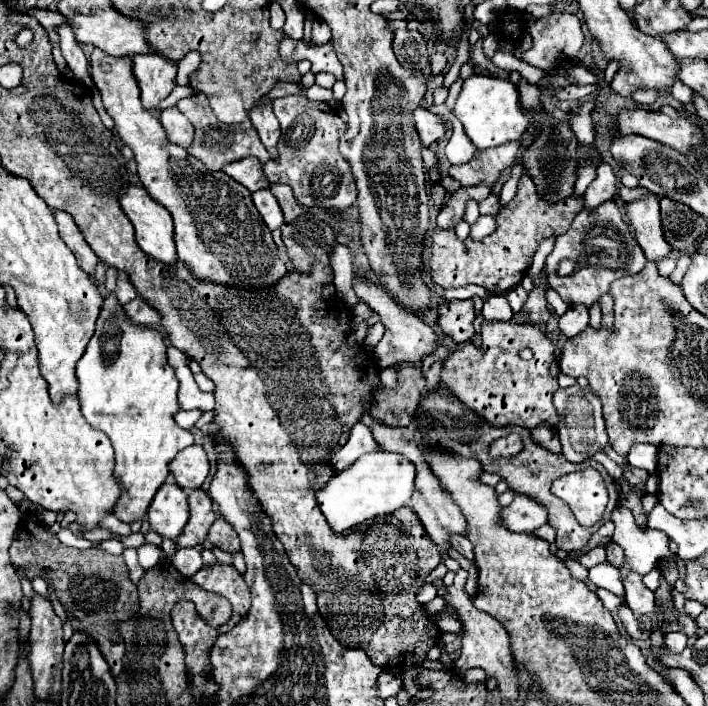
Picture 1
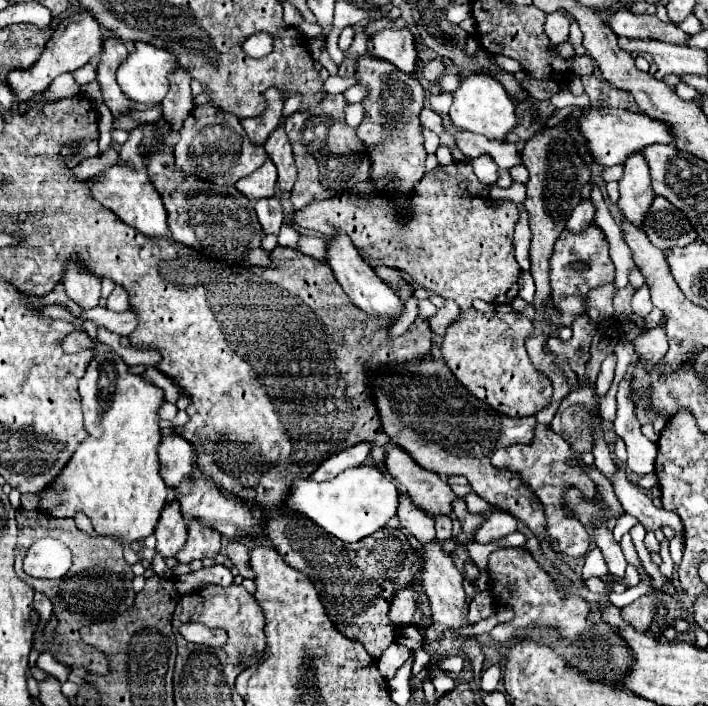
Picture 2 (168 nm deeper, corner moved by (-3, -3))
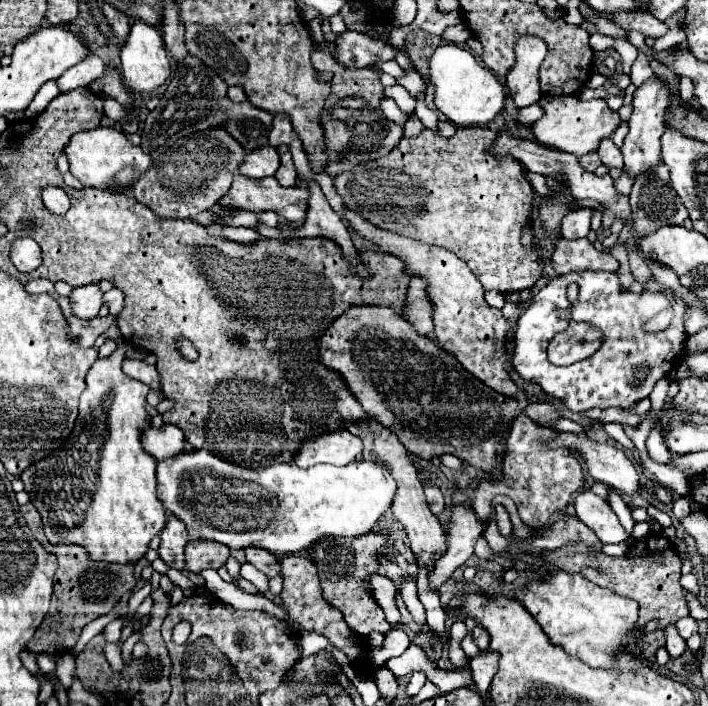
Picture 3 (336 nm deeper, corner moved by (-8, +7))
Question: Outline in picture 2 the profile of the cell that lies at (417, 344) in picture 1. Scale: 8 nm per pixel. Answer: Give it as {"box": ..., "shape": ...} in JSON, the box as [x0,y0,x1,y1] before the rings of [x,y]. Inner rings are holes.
{"box":[327,232,403,320],"shape":[[[339,232],[339,236],[335,236],[335,238],[331,238],[327,242],[327,262],[329,262],[329,266],[331,266],[331,270],[333,270],[335,278],[337,278],[337,282],[343,286],[345,294],[363,312],[375,314],[375,316],[393,316],[395,320],[403,314],[403,304],[401,304],[399,296],[395,292],[391,292],[391,288],[361,258],[361,254],[357,252],[357,248],[351,244],[349,236],[343,236],[343,232]]]}

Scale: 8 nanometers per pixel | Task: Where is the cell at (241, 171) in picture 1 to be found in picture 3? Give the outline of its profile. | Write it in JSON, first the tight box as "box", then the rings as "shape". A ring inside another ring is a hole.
{"box":[240,146,280,178],"shape":[[[264,146],[260,150],[252,150],[248,158],[244,158],[240,166],[240,174],[248,178],[266,178],[274,176],[276,170],[280,168],[280,156],[274,146]]]}

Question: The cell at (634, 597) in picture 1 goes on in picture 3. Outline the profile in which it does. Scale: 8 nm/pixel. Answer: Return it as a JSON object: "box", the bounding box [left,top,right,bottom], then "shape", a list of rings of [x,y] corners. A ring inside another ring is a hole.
{"box":[576,490,630,542],"shape":[[[584,490],[576,496],[576,516],[604,542],[604,540],[626,540],[630,538],[620,526],[612,508],[596,496],[592,490]]]}

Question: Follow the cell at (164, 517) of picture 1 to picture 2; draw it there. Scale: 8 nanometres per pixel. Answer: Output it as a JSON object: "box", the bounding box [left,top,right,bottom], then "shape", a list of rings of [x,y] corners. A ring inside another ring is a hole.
{"box":[155,502,187,558],"shape":[[[169,502],[155,528],[157,552],[163,558],[175,558],[187,540],[187,524],[181,516],[179,504]]]}

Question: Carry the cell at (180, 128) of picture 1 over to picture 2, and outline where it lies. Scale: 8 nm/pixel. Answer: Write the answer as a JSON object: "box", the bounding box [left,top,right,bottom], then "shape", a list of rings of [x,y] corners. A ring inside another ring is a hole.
{"box":[161,66,193,134],"shape":[[[181,66],[175,68],[175,72],[171,74],[171,80],[169,80],[169,92],[167,92],[165,100],[161,102],[163,116],[165,116],[167,124],[171,124],[173,134],[179,134],[183,120],[193,110],[189,82],[191,82],[191,74],[187,70],[183,70]]]}

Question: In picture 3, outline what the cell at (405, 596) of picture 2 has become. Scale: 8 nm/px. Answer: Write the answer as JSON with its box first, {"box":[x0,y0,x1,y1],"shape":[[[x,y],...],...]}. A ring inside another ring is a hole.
{"box":[366,576,400,624],"shape":[[[376,576],[366,582],[366,586],[372,590],[376,602],[380,602],[380,608],[384,610],[386,618],[390,624],[398,624],[400,620],[400,610],[398,610],[398,586],[386,578],[386,576]]]}

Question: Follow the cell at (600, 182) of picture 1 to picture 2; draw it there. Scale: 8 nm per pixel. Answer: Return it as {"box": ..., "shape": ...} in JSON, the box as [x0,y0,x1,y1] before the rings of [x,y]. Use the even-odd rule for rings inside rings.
{"box":[567,200,595,234],"shape":[[[591,200],[581,202],[581,204],[573,210],[571,218],[567,220],[567,230],[575,232],[575,234],[577,234],[577,232],[583,232],[583,230],[593,222],[593,216],[595,216],[593,202],[591,202]]]}

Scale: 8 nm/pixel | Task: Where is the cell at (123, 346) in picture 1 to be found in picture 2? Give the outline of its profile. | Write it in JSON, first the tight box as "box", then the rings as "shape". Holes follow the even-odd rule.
{"box":[39,352,169,544],"shape":[[[101,352],[101,354],[89,364],[87,374],[81,378],[81,382],[79,382],[79,394],[81,394],[81,406],[83,406],[83,426],[85,426],[85,430],[87,430],[89,436],[83,440],[83,444],[79,444],[79,448],[77,448],[75,454],[71,456],[71,462],[65,464],[63,472],[59,472],[59,476],[55,476],[55,482],[53,482],[53,484],[47,484],[47,492],[43,492],[43,494],[39,496],[39,498],[41,498],[39,510],[45,512],[45,514],[49,514],[51,518],[75,518],[77,512],[83,512],[83,514],[91,520],[91,526],[93,526],[93,530],[95,530],[99,536],[115,538],[119,544],[131,544],[131,542],[135,542],[135,540],[143,540],[143,538],[147,538],[149,534],[153,534],[155,524],[157,524],[157,520],[159,520],[159,516],[161,516],[161,510],[163,510],[163,506],[165,506],[165,502],[167,502],[167,492],[169,492],[167,484],[165,484],[163,478],[159,476],[159,458],[157,458],[157,446],[159,446],[159,442],[161,442],[161,434],[159,434],[159,414],[157,414],[157,410],[159,410],[159,406],[165,402],[165,400],[163,400],[163,390],[159,390],[159,388],[153,386],[153,384],[147,384],[141,376],[135,376],[135,374],[127,372],[127,364],[119,358],[119,354],[115,354],[115,352]]]}

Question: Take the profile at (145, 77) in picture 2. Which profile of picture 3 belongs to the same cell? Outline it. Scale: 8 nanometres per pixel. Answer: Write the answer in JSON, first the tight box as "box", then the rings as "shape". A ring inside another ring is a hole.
{"box":[122,22,170,92],"shape":[[[134,22],[132,30],[126,38],[126,44],[122,46],[122,82],[126,84],[126,88],[130,88],[132,92],[152,92],[156,88],[160,88],[168,76],[170,76],[170,60],[162,42],[162,34],[144,24],[144,22]]]}

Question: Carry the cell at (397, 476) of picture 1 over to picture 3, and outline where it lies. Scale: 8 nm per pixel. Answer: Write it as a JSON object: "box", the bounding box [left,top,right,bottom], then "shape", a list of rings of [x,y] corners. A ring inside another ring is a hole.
{"box":[158,450,396,554],"shape":[[[190,450],[180,454],[180,458],[170,458],[168,462],[158,462],[158,498],[164,502],[164,508],[170,510],[172,514],[176,514],[188,528],[188,534],[192,538],[204,538],[204,540],[214,540],[220,544],[226,544],[230,548],[246,548],[246,546],[260,546],[272,554],[296,554],[300,550],[310,550],[310,546],[314,546],[314,542],[318,542],[324,536],[362,536],[366,532],[372,530],[372,526],[392,508],[392,500],[396,496],[396,480],[388,474],[388,470],[376,462],[366,462],[366,460],[356,460],[350,462],[348,466],[336,468],[336,466],[328,466],[328,464],[320,464],[320,466],[312,466],[308,470],[298,468],[294,462],[292,464],[272,464],[268,468],[260,468],[260,470],[248,470],[236,464],[230,464],[226,460],[220,460],[218,456],[214,456],[210,450]]]}

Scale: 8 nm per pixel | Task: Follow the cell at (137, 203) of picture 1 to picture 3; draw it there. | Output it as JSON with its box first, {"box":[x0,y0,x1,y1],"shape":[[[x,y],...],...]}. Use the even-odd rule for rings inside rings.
{"box":[64,126,154,192],"shape":[[[100,126],[100,128],[94,128],[94,130],[74,134],[64,152],[70,160],[70,172],[84,186],[92,186],[92,188],[104,188],[104,186],[110,184],[110,186],[116,186],[122,192],[130,192],[132,184],[130,186],[120,186],[116,182],[116,174],[124,168],[132,168],[134,176],[142,176],[154,166],[152,158],[148,154],[144,154],[140,146],[128,142],[126,134],[122,134],[122,130],[112,128],[112,126]]]}

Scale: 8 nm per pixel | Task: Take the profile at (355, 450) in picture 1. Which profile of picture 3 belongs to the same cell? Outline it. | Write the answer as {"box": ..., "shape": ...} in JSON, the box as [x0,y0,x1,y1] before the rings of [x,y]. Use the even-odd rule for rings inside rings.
{"box":[294,430,362,468],"shape":[[[338,430],[336,434],[324,434],[320,438],[306,440],[298,454],[294,456],[294,462],[300,468],[310,468],[314,464],[334,464],[334,466],[346,466],[348,462],[358,460],[362,454],[362,440],[350,434],[348,430]]]}

